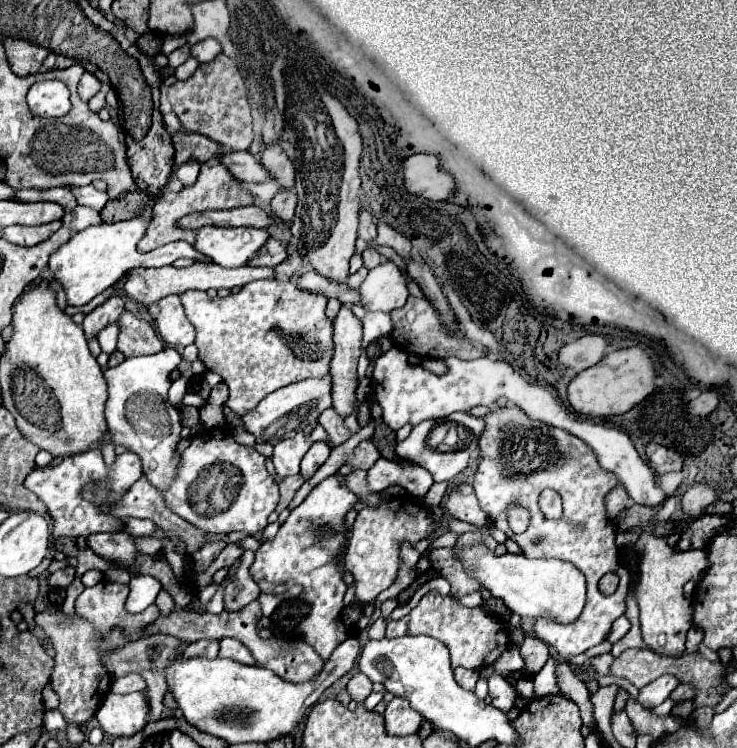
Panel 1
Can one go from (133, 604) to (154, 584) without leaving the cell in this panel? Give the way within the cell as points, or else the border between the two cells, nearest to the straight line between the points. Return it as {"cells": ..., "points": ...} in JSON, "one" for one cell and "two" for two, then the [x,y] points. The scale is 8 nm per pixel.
{"cells":"one","points":[[145,597]]}

